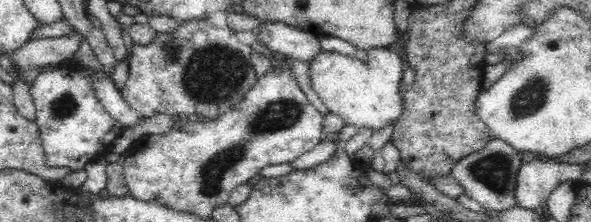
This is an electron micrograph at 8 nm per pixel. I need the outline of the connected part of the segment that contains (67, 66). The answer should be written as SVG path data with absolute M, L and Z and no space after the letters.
M71 58L64 59L58 66L50 73L39 75L30 89L35 107L34 122L45 148L45 163L49 167L77 171L97 157L110 156L113 143L125 128L103 110L92 79L81 75Z

